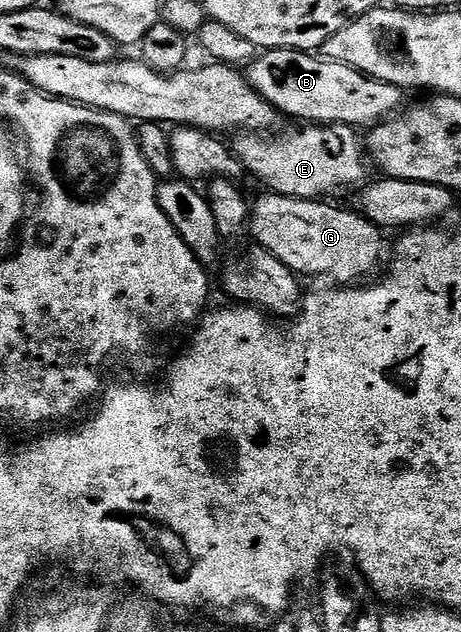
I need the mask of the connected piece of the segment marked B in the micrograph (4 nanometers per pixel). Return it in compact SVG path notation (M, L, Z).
M273 48L256 55L246 69L247 81L264 96L278 113L296 116L299 122L310 122L324 126L374 126L380 120L400 111L404 89L395 84L386 84L371 76L361 74L341 62L333 62L319 54L299 52L295 48Z

